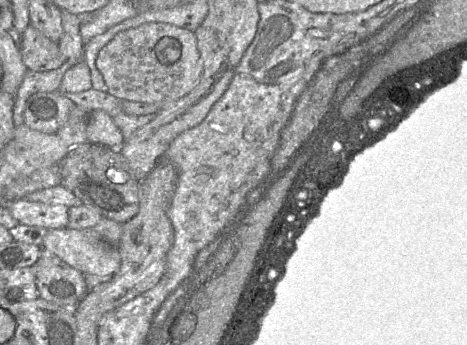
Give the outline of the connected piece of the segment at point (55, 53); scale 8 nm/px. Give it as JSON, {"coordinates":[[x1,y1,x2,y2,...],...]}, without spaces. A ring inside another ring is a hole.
{"coordinates":[[32,25,23,33,21,54,29,71,50,71,59,68,65,62,59,42,50,40]]}

